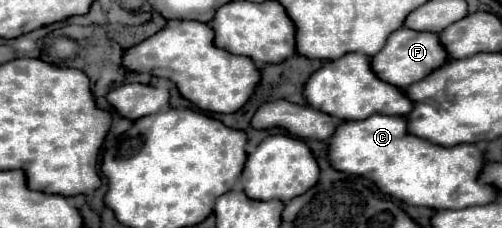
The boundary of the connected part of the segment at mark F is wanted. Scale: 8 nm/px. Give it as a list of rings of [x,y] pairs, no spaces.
[[[399,28],[387,38],[385,46],[375,56],[371,56],[371,70],[375,72],[375,76],[379,80],[383,80],[387,84],[393,84],[397,88],[405,88],[411,82],[417,82],[419,78],[425,78],[431,70],[445,64],[445,60],[447,60],[447,52],[443,50],[437,34]]]

